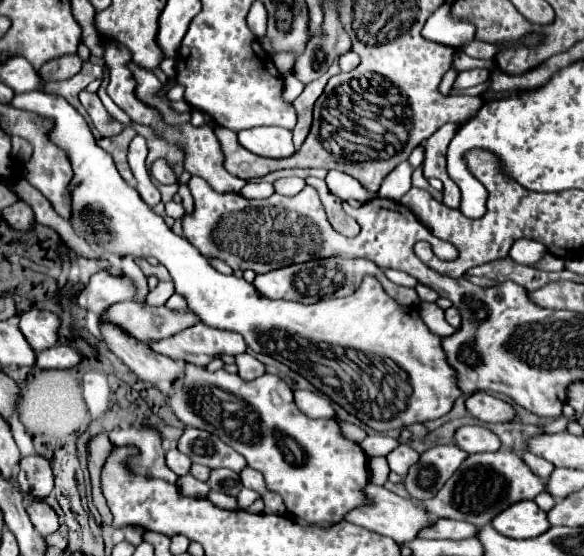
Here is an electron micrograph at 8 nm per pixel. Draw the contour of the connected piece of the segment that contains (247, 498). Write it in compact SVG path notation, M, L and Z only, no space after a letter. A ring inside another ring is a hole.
M243 488L237 496L238 505L240 505L242 509L247 509L254 501L256 501L256 499L259 498L258 493L255 493L255 491Z

